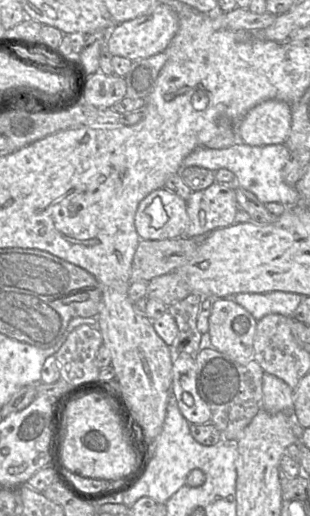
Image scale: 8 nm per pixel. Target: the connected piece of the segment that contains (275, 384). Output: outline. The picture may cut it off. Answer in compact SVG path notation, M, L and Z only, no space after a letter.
M264 372L262 393L262 408L266 412L292 412L294 390L280 378Z

